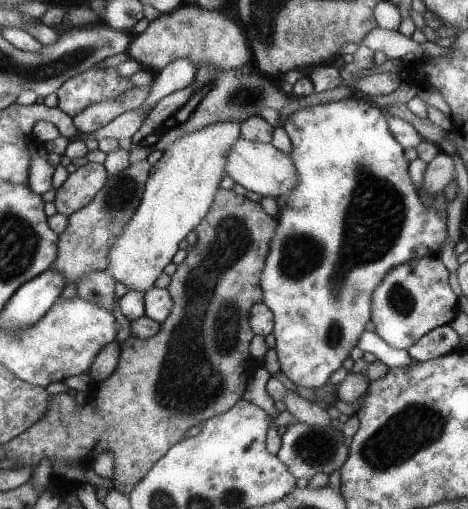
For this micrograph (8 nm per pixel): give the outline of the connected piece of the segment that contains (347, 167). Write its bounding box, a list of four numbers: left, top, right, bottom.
[260,98,448,390]

